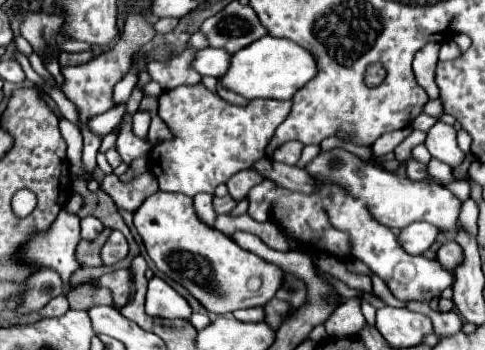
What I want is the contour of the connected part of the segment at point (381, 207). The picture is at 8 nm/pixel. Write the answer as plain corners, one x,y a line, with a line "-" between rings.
344,149
320,153
306,169
312,175
318,175
324,181
328,181
328,185
342,185
354,197
362,199
368,205
374,219
384,223
390,229
404,229
406,225
410,225
414,221
426,221
430,225
438,227
440,231
458,229
458,215
460,215
462,201
456,199
442,185
432,185
432,183
424,183
424,181
410,181
406,177
392,175
374,163
360,161
356,155
352,155

